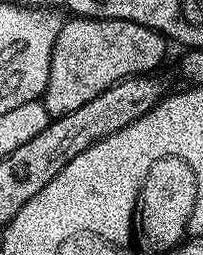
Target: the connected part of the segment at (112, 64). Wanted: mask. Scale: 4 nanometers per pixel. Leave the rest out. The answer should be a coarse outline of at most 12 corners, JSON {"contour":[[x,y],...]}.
{"contour":[[73,16],[53,45],[53,118],[159,70],[170,45],[133,21]]}

